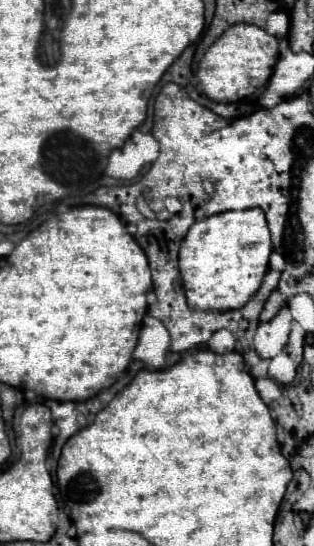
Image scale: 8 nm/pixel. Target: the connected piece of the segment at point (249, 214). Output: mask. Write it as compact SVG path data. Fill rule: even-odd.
M261 207L221 211L195 221L179 251L179 269L185 281L187 303L197 309L235 309L245 305L269 269L271 237Z

